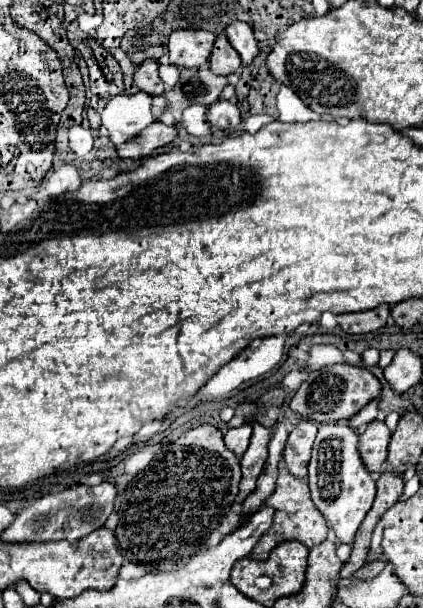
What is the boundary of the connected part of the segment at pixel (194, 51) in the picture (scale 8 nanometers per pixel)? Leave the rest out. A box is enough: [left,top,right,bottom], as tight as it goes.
[169,30,215,68]

